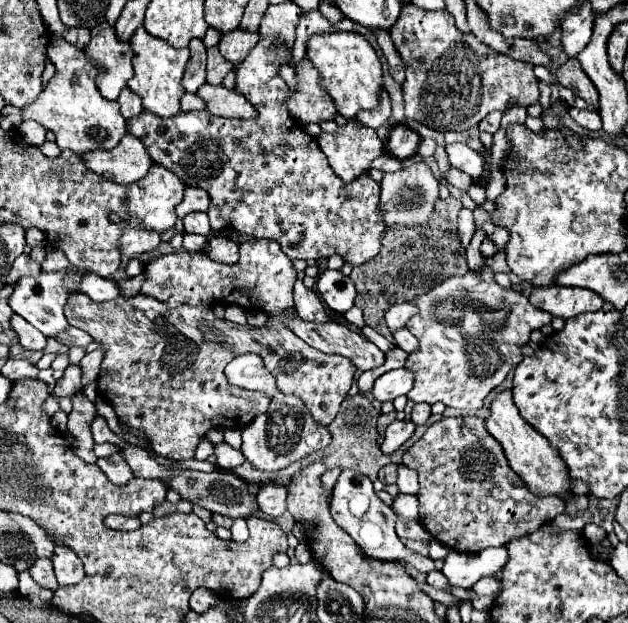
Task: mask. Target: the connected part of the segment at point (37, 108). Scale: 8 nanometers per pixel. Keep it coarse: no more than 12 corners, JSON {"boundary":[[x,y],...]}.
{"boundary":[[53,38],[55,76],[23,108],[61,150],[111,150],[127,134],[97,68]]}

